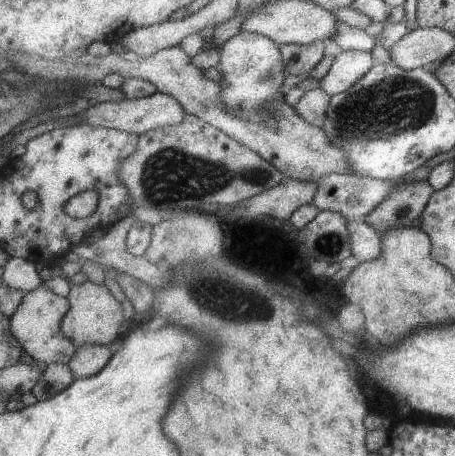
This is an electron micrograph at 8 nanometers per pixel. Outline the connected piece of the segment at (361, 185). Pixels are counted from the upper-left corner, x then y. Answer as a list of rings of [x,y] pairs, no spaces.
[[[424,164],[417,167],[413,172],[407,173],[395,181],[384,181],[373,177],[360,177],[359,175],[340,175],[331,173],[330,175],[319,178],[317,182],[317,194],[313,198],[314,206],[320,211],[333,211],[342,214],[348,220],[363,220],[370,212],[373,212],[380,202],[393,190],[403,183],[412,180],[427,178],[427,170]]]

